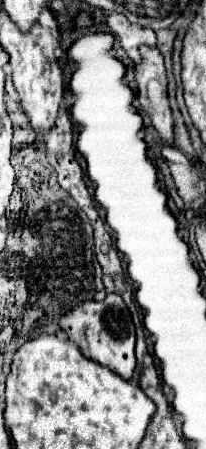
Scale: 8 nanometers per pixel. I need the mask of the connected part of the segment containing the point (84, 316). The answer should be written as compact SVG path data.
M110 293L106 295L104 301L86 301L70 309L64 315L64 319L60 319L60 325L88 359L98 361L100 365L108 367L110 371L114 371L126 381L132 379L136 369L136 353L134 353L136 335L134 335L134 323L130 311L120 295Z

